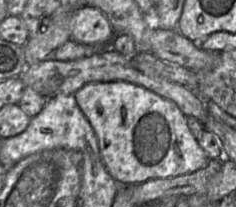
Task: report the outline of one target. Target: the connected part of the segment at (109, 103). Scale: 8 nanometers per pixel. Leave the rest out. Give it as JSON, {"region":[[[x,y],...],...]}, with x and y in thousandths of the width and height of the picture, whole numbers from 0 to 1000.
{"region":[[[525,391],[403,396],[360,406],[314,449],[314,464],[335,522],[381,589],[415,667],[424,749],[453,826],[504,894],[576,894],[640,865],[720,860],[805,841],[864,812],[890,778],[873,734],[843,705],[839,681],[814,652],[792,599],[792,565],[767,541],[754,512],[737,493],[665,459],[614,420]]]}

